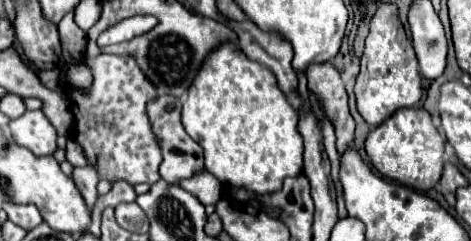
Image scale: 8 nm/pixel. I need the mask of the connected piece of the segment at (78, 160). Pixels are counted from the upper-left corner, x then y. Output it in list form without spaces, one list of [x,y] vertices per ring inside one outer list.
[[[68,139],[66,159],[68,159],[72,165],[86,165],[86,159],[84,159],[84,153],[82,153],[80,145],[78,145],[78,143],[74,143],[72,139]]]

